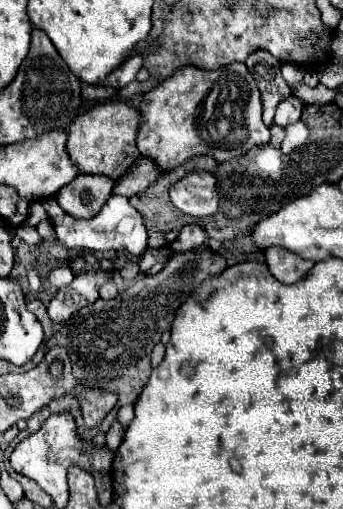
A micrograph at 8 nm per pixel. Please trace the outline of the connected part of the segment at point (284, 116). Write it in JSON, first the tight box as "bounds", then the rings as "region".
{"bounds":[274,95,304,127],"region":[[[290,95],[288,99],[284,99],[280,103],[280,107],[276,111],[276,117],[274,117],[274,123],[286,127],[286,125],[298,121],[300,115],[302,115],[302,107],[304,107],[304,103],[296,95]]]}

